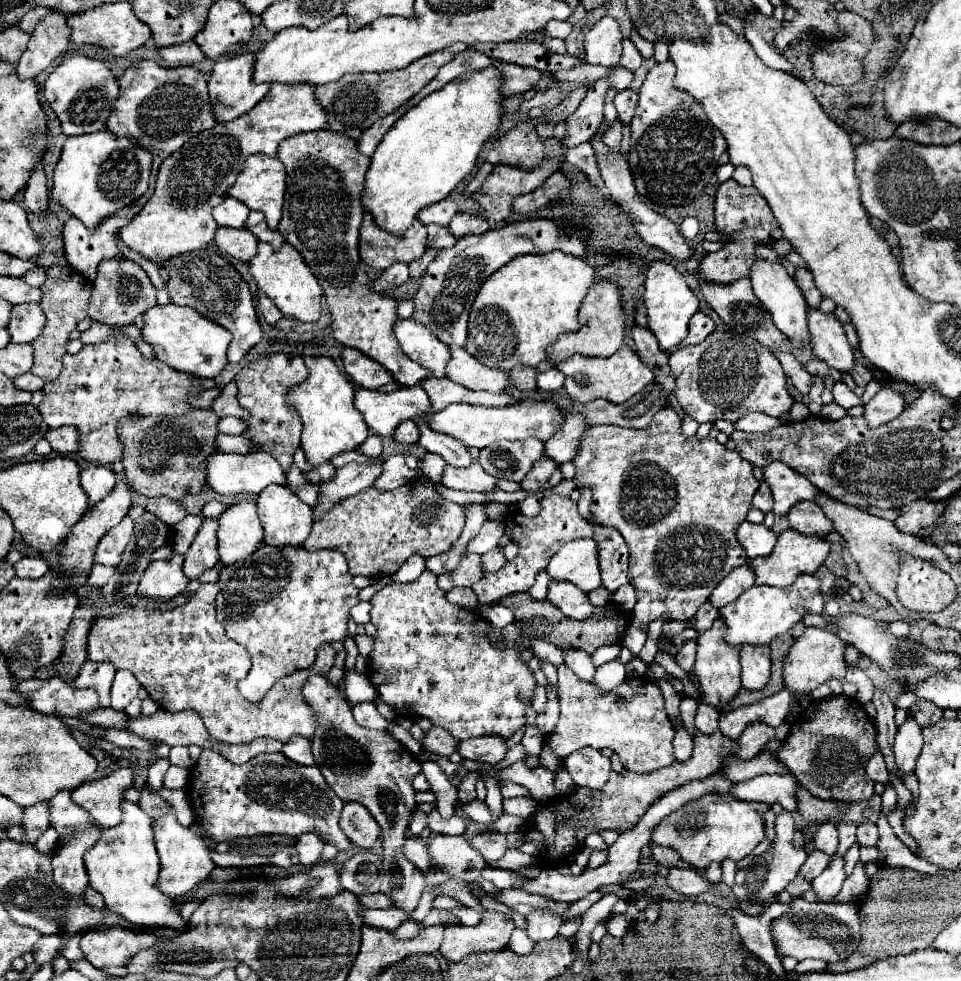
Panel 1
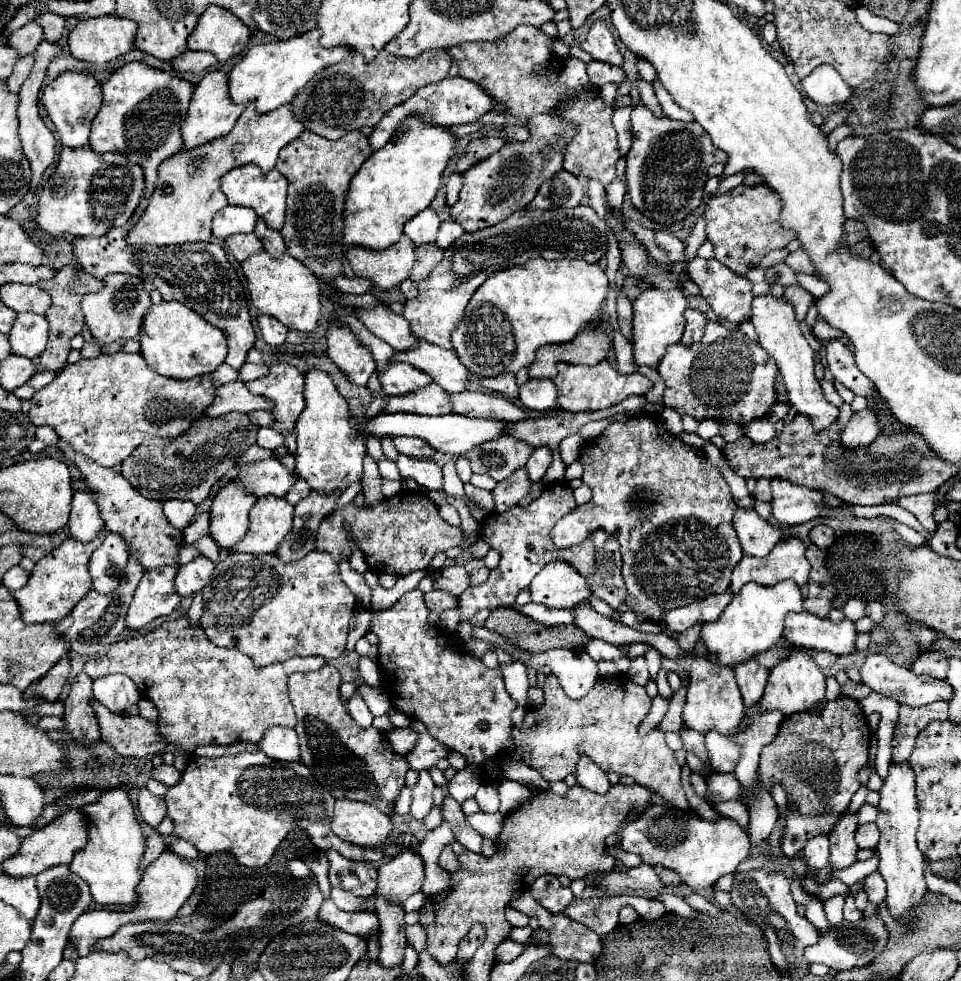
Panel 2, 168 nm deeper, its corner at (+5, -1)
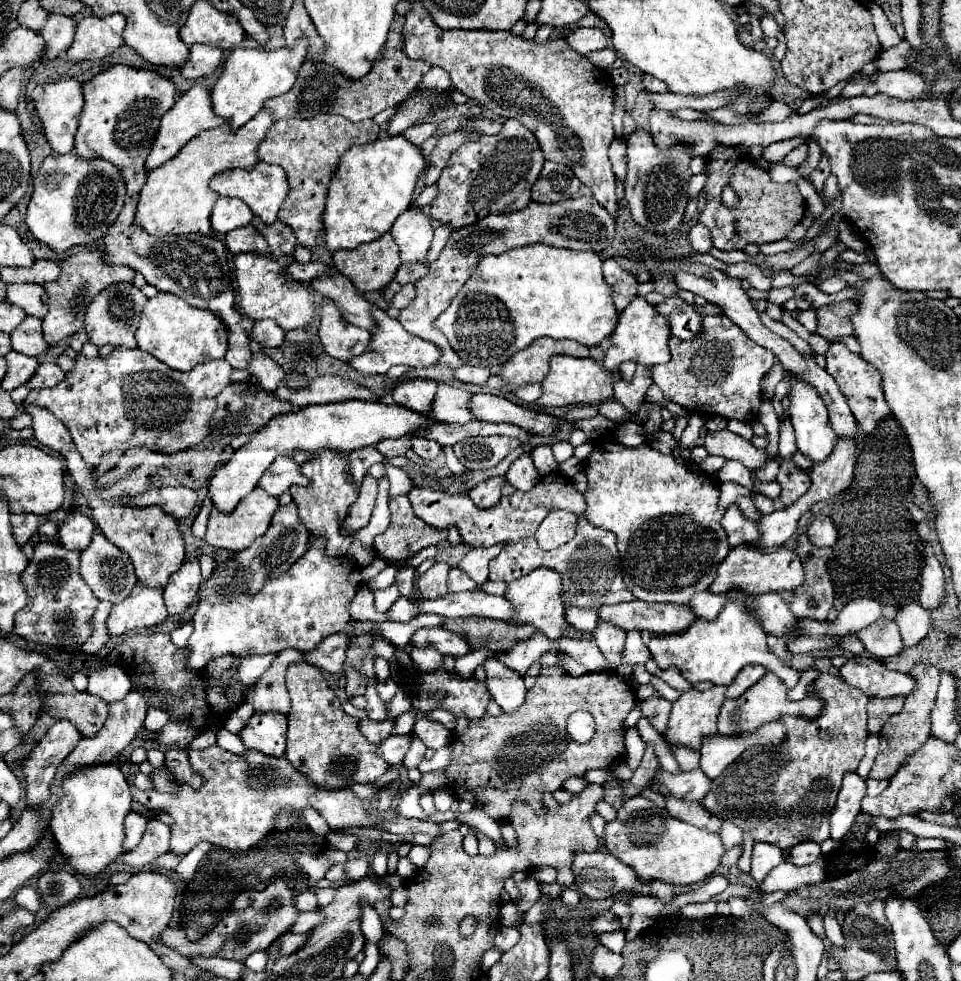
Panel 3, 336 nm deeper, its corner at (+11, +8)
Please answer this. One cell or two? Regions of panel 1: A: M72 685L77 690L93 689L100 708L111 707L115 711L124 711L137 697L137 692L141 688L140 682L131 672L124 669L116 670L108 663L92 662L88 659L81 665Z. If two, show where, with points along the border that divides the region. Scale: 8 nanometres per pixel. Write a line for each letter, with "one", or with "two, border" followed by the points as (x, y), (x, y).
A: two, border (116, 670), (113, 674), (109, 693), (111, 706)

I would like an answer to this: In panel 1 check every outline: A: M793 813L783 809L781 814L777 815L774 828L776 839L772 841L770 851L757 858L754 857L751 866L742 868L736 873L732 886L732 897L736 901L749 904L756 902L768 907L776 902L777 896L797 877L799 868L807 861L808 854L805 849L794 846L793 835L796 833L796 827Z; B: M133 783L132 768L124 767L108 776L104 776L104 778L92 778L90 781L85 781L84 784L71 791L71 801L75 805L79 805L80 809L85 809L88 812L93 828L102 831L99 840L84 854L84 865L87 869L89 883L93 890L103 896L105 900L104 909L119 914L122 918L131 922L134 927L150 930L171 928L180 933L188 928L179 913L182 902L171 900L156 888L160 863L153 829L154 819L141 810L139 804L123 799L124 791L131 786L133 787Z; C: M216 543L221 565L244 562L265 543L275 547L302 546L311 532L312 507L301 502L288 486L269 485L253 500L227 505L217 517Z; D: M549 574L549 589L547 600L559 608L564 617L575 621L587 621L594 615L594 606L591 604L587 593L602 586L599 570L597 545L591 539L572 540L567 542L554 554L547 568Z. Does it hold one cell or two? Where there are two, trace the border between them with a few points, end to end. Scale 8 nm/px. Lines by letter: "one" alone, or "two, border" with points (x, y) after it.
A: one
B: two, border (123, 799), (119, 806), (121, 812), (120, 820), (111, 827), (101, 830)
C: two, border (255, 498), (257, 514), (262, 527), (263, 542)
D: two, border (551, 581), (569, 581), (586, 593)

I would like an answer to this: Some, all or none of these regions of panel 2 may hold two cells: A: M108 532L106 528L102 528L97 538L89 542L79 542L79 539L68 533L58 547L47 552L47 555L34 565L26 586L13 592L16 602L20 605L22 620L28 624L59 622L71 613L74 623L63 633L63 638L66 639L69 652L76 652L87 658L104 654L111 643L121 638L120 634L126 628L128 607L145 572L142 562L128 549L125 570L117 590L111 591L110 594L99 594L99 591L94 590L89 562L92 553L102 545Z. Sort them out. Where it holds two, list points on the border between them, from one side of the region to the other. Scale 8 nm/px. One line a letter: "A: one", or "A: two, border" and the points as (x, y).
A: two, border (92, 587), (73, 607), (71, 612)

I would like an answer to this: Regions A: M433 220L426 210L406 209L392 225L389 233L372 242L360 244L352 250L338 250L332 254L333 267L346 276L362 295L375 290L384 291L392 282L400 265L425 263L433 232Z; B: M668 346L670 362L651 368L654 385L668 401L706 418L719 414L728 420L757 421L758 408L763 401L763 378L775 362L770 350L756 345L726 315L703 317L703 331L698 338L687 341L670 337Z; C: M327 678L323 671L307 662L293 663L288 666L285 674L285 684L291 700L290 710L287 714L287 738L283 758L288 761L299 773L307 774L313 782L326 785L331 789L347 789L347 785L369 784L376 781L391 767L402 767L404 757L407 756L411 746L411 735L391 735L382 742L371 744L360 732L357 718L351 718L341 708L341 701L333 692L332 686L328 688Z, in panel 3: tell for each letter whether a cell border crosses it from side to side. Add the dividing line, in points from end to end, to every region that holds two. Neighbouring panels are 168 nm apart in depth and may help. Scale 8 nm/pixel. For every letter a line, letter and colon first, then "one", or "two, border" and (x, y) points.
A: two, border (389, 232), (397, 246), (401, 264)
B: one
C: two, border (377, 745), (375, 752), (390, 767)

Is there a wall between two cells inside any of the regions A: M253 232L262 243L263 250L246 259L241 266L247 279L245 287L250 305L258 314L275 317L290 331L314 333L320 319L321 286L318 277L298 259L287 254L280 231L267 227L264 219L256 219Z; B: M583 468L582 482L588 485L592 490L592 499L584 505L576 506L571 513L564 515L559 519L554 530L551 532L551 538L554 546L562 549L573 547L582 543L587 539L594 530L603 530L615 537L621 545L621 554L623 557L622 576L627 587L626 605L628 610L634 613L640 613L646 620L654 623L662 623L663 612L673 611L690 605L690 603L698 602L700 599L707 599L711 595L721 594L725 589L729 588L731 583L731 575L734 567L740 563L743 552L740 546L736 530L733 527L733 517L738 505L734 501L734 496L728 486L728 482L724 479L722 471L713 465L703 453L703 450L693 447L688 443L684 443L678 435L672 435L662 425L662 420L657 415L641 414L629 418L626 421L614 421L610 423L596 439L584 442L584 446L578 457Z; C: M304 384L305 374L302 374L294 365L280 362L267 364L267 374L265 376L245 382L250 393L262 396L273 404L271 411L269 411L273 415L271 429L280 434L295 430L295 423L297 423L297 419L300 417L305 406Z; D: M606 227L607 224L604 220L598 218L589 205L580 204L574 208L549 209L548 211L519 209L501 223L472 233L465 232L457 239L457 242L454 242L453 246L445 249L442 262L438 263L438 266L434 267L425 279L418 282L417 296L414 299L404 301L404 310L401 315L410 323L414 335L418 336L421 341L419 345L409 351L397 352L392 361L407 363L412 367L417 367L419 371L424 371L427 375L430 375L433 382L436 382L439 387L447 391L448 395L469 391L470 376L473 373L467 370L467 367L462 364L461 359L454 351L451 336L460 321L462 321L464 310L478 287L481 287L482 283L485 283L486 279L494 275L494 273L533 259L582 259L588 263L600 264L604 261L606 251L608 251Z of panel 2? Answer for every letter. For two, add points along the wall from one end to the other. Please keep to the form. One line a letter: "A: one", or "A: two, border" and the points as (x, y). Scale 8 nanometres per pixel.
A: two, border (263, 250), (274, 257), (286, 254)
B: one
C: one
D: two, border (421, 340), (426, 340), (444, 348), (452, 348)

